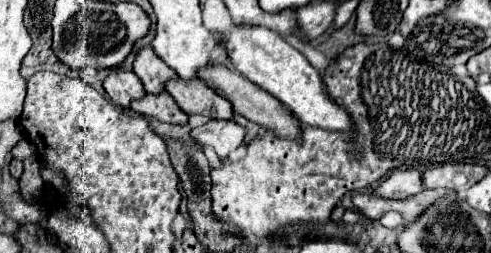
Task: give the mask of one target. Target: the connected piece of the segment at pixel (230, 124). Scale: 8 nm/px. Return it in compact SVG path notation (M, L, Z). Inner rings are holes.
M210 120L200 128L194 128L190 136L204 146L212 146L220 158L226 158L236 150L246 136L246 128L234 120Z

